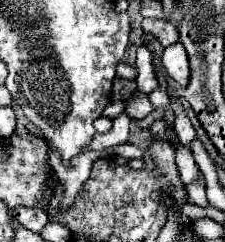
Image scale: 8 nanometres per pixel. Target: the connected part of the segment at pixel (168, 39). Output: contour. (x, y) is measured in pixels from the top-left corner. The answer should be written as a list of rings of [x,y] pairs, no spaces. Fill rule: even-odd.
[[[143,19],[141,27],[145,33],[155,35],[163,47],[169,47],[171,43],[179,43],[179,31],[177,27],[173,27],[173,23],[167,23],[167,21],[153,23],[153,19]]]

